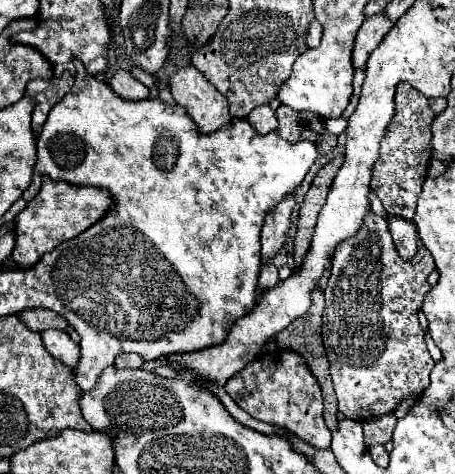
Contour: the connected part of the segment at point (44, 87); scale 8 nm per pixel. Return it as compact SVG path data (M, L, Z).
M70 74L62 78L50 78L50 80L32 80L26 86L26 96L32 96L36 100L34 112L32 112L32 130L36 136L40 136L42 124L50 112L50 108L64 98L66 92L70 92L74 84L74 78Z

